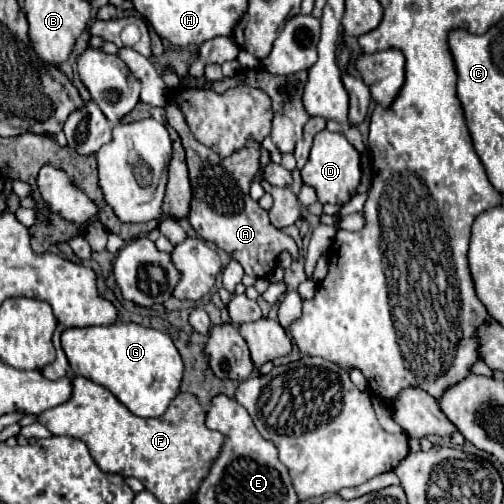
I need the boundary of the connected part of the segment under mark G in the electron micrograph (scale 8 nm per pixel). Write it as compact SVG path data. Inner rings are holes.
M133 322L67 328L61 334L61 348L77 376L85 376L91 382L107 388L135 416L163 416L179 392L183 362L173 340L165 332Z

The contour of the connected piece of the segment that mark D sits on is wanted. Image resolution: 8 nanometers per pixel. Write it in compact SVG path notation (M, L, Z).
M329 130L317 132L311 146L309 160L301 170L301 178L303 178L303 184L315 188L321 204L349 202L361 180L359 152L347 142L347 138L341 132L329 132Z

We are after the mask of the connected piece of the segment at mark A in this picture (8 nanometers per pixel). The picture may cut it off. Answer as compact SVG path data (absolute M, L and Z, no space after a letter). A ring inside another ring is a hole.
M173 100L165 106L167 122L177 130L181 136L183 148L187 152L187 168L189 168L189 180L191 180L191 210L189 210L189 224L195 228L195 232L207 240L213 242L217 248L225 250L233 260L237 260L245 274L255 278L265 278L273 272L277 266L277 256L281 252L289 252L293 262L299 260L297 244L291 236L287 236L283 230L277 230L269 222L267 210L263 210L255 200L249 196L249 186L259 172L259 142L249 140L239 152L233 152L227 158L221 158L211 148L197 142L197 138L191 134L185 116Z

